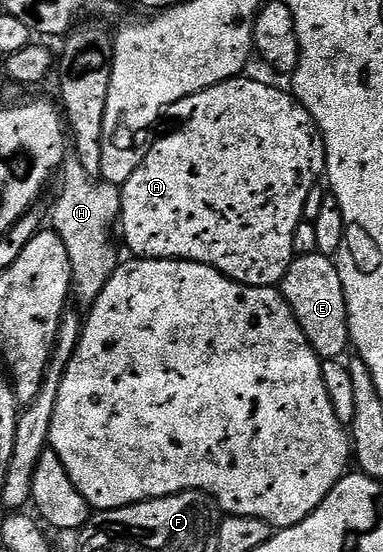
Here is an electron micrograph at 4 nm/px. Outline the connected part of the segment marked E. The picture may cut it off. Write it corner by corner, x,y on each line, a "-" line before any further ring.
319,252
296,256
283,277
281,292
316,355
321,359
342,358
342,353
349,349
351,329
347,325
347,304
338,264

